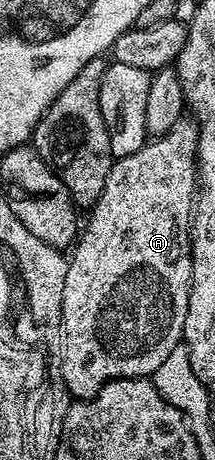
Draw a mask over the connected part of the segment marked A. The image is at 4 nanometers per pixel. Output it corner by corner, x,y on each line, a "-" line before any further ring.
183,119
175,123
175,127
169,133
161,137
146,140
144,147
135,151
135,155
127,155
114,160
111,171
107,175
107,183
103,183
103,195
91,206
93,213
89,222
84,222
79,233
79,240
68,258
67,279
63,279
63,299
61,300
61,327
63,344
61,351
61,382
73,399
88,399
95,397
100,389
108,381
118,381
128,377
152,378
163,359
175,351
175,347
182,344
185,335
185,320
187,319
187,307
189,306
189,292
191,291
191,267
193,260
189,254
187,244
187,230
191,225
191,214
195,208
195,198
199,193
197,180
197,126
192,120

